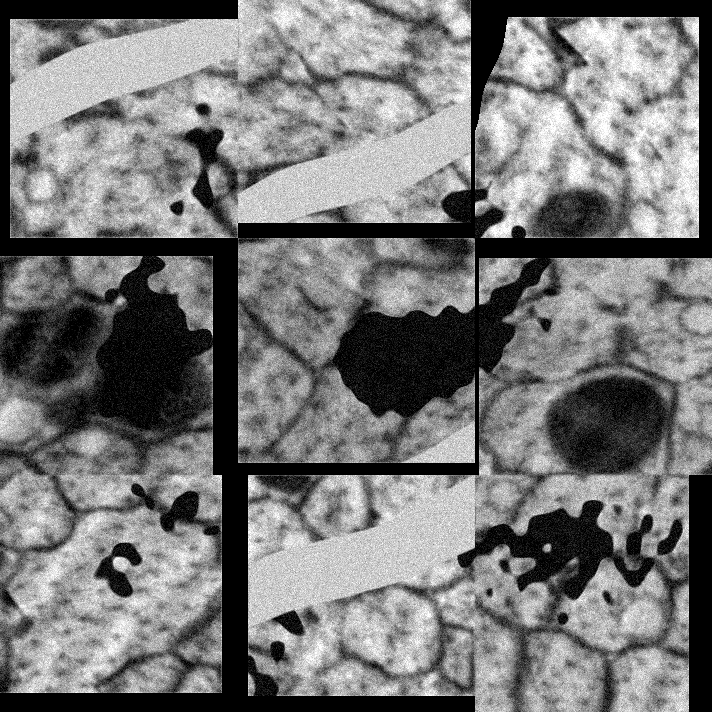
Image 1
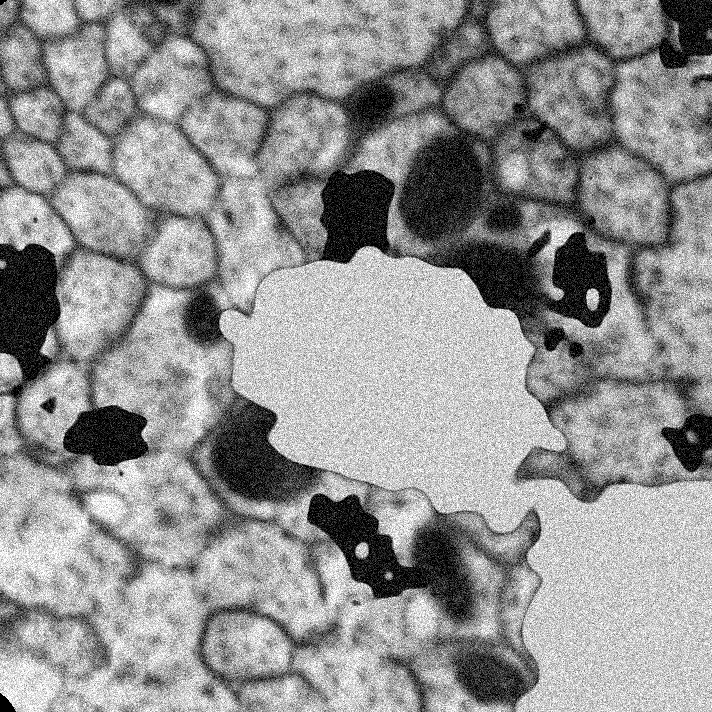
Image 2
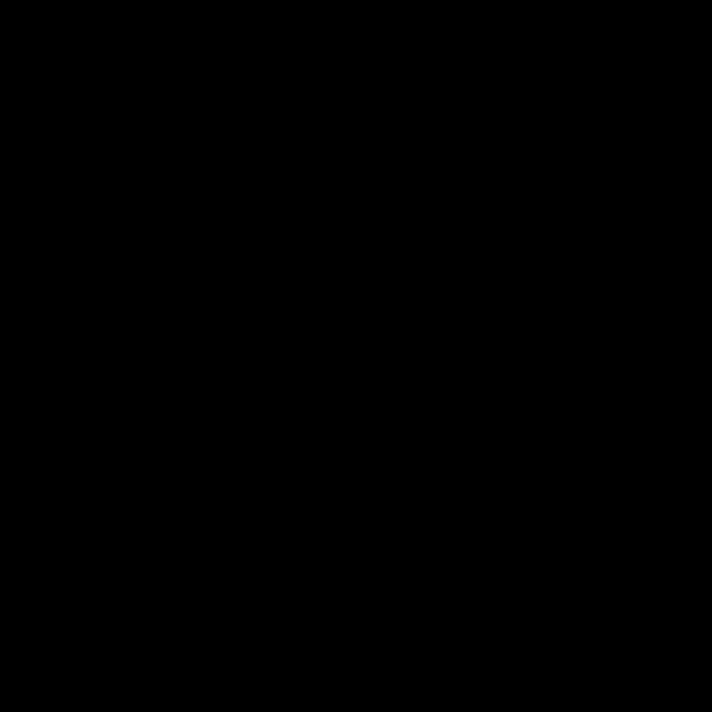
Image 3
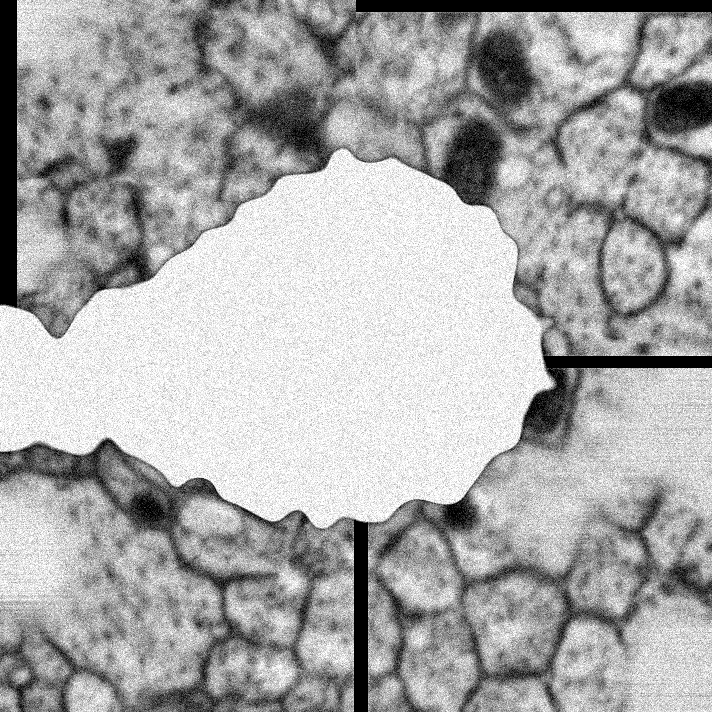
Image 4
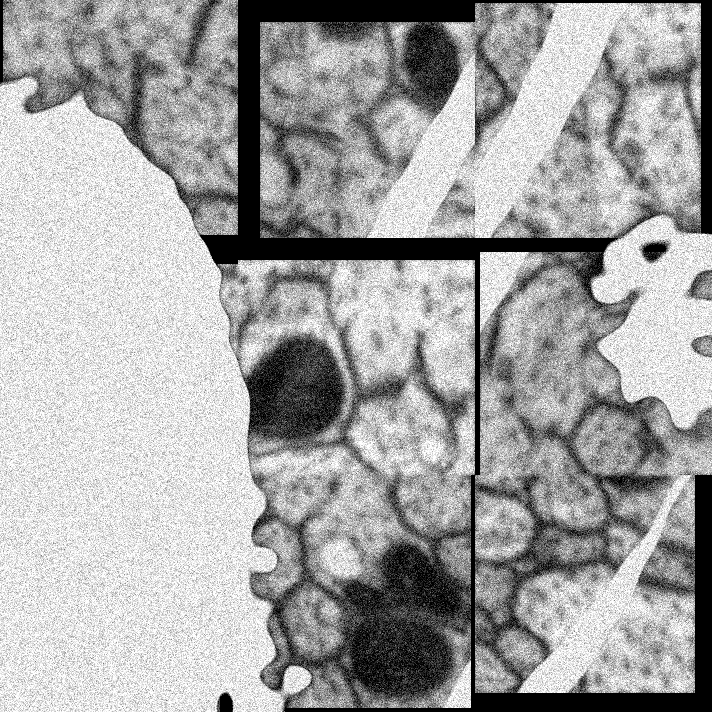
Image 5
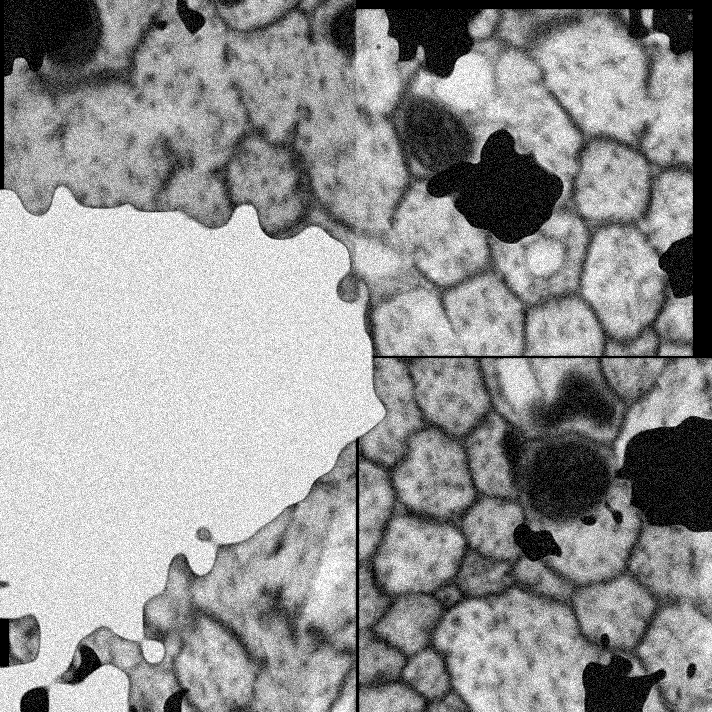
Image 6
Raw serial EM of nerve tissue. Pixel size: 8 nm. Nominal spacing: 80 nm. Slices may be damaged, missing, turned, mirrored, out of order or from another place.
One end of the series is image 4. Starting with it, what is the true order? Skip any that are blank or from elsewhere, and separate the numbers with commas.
4, 2, 1, 5, 6

